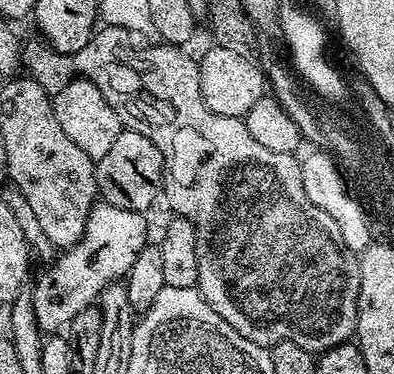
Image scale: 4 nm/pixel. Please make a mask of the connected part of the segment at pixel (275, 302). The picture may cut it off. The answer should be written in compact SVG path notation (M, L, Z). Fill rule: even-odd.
M101 26L93 31L92 39L86 41L85 47L78 49L78 53L73 55L59 55L49 43L41 41L39 38L28 39L22 43L22 63L29 67L31 78L38 83L48 94L55 97L74 77L89 79L110 101L110 109L118 113L118 121L121 128L142 133L142 137L150 137L154 145L164 158L164 189L163 194L168 195L168 203L173 207L175 214L182 219L188 219L196 230L196 248L198 249L198 290L200 296L208 302L210 309L222 317L222 321L230 321L242 337L254 341L258 345L271 347L282 341L294 341L301 349L306 349L313 353L323 353L334 349L339 343L347 343L355 336L356 322L358 321L358 293L360 292L360 261L357 252L349 249L344 244L342 233L338 229L338 221L330 217L310 197L306 197L306 189L302 185L302 169L300 159L295 154L274 153L274 149L266 149L260 142L255 140L250 129L246 129L243 118L222 117L214 113L214 109L206 106L206 101L202 101L202 85L200 84L200 64L195 58L191 59L187 55L187 50L176 45L159 45L160 47L136 47L132 44L133 36L126 28Z

